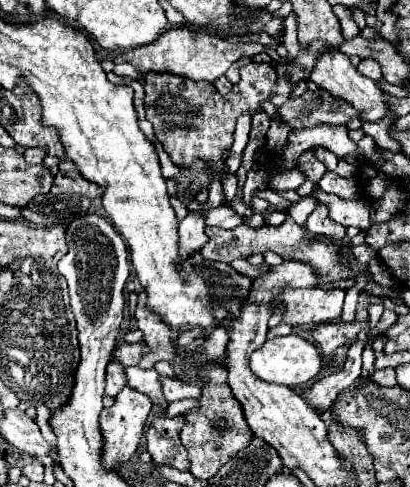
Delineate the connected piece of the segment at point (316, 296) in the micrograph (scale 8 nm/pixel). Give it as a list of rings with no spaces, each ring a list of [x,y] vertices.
[[[285,288],[273,298],[273,308],[285,306],[283,322],[291,326],[331,322],[341,316],[345,290]]]

